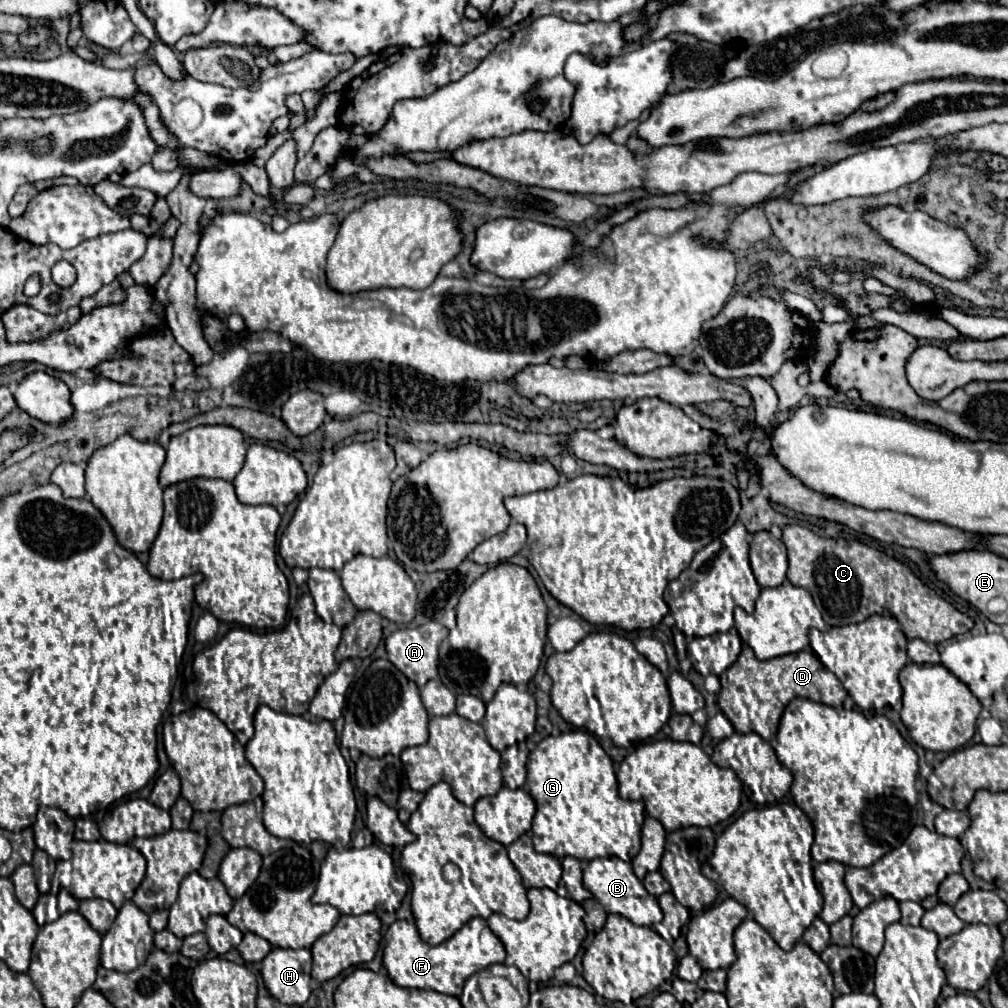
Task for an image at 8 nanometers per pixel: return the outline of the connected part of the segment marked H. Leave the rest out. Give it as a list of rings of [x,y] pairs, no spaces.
[[[273,948],[261,968],[269,994],[281,1004],[303,1006],[311,994],[312,962],[310,949]]]

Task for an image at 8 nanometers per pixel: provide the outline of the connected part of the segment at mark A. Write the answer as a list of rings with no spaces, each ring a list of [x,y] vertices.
[[[435,620],[417,628],[401,628],[385,640],[387,656],[421,688],[427,680],[437,678],[437,648],[447,634],[449,630]]]

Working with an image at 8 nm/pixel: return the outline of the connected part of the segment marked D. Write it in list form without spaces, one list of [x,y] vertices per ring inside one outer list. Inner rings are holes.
[[[745,644],[739,660],[719,676],[721,691],[717,696],[720,711],[731,720],[735,730],[741,734],[755,732],[763,740],[773,740],[777,734],[779,718],[785,710],[785,706],[795,698],[811,698],[815,702],[827,704],[827,706],[841,706],[847,698],[847,690],[837,680],[837,676],[827,670],[819,658],[809,652],[801,650],[797,654],[785,654],[771,660],[757,660],[753,650]],[[761,690],[765,690],[765,702],[755,702],[755,698],[761,698]]]

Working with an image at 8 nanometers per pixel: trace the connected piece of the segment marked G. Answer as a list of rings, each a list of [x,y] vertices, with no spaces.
[[[571,730],[543,738],[527,760],[527,790],[537,806],[531,827],[537,852],[557,858],[567,854],[581,862],[601,856],[619,856],[631,862],[639,854],[644,802],[619,796],[613,760],[593,734]]]

